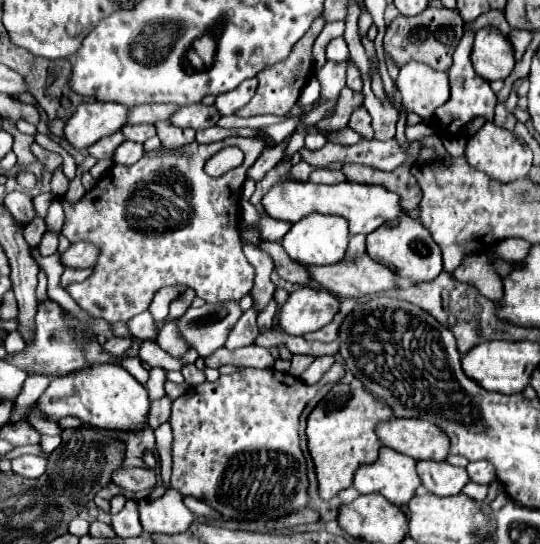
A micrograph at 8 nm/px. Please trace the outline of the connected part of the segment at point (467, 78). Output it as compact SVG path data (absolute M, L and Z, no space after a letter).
M466 30L464 38L460 40L460 44L456 46L454 50L454 56L452 56L452 66L448 70L448 78L450 78L450 98L448 102L444 102L434 118L436 118L436 126L442 134L452 134L452 132L458 132L462 130L468 122L472 122L474 118L482 116L486 122L492 122L494 118L494 92L490 88L490 82L480 78L474 68L472 68L472 62L470 62L470 50L472 50L472 42L474 42L474 30Z

